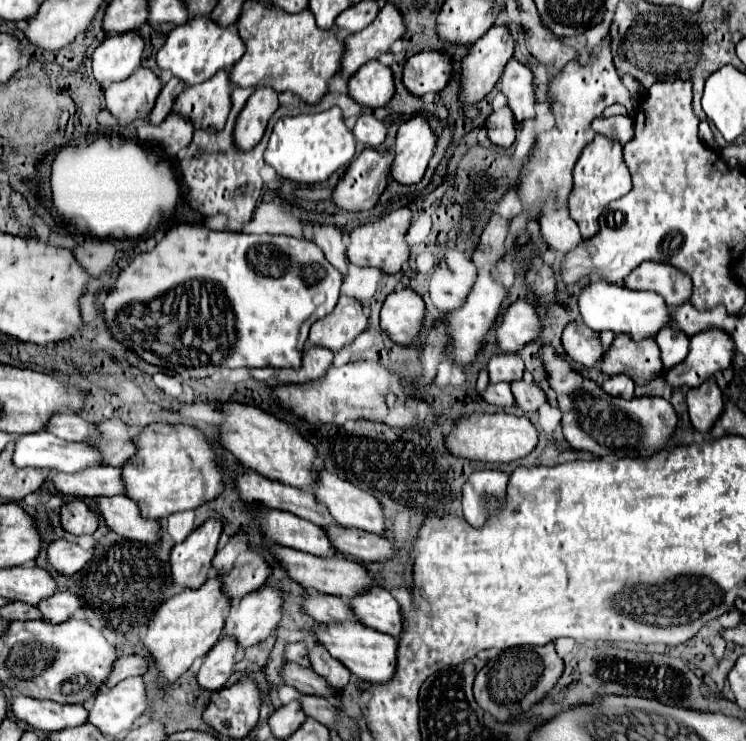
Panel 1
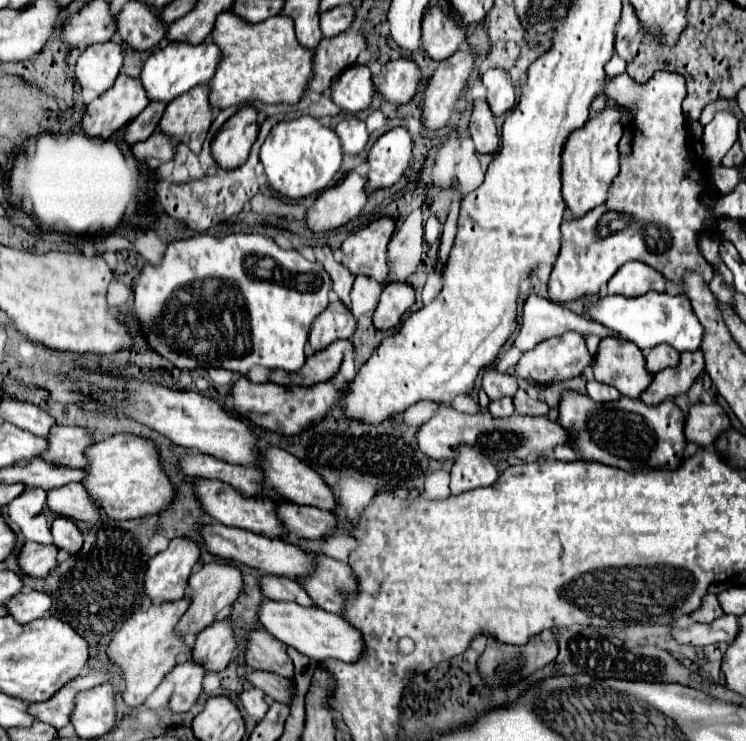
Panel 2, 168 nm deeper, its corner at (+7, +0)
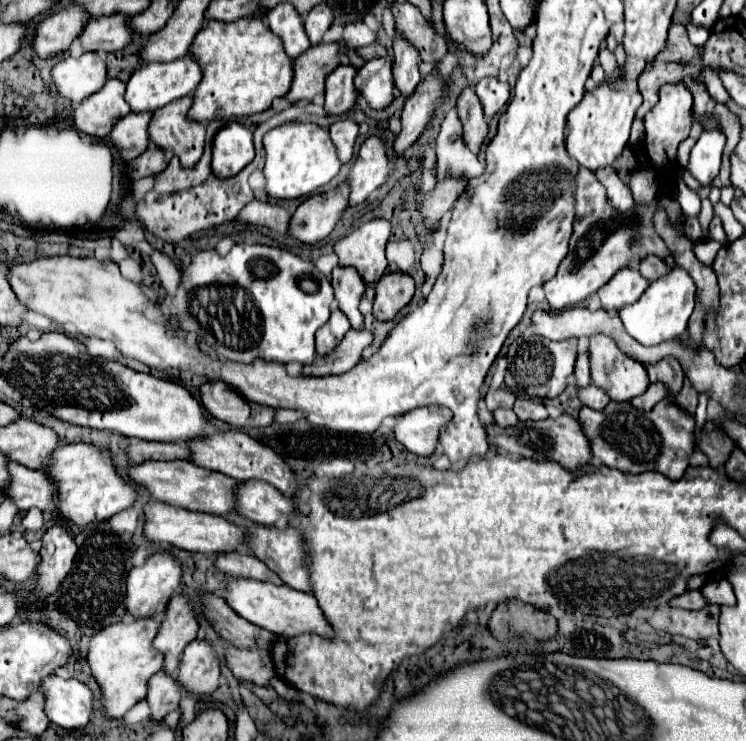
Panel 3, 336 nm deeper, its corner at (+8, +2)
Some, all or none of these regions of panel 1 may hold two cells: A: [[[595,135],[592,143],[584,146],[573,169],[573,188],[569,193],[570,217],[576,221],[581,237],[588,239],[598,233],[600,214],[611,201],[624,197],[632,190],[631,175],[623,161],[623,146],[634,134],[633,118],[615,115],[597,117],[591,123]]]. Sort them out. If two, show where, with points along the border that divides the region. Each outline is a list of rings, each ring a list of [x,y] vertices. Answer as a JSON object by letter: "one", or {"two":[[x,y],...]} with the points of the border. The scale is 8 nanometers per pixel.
{"A":{"two":[[597,134],[612,136],[622,146]]}}

